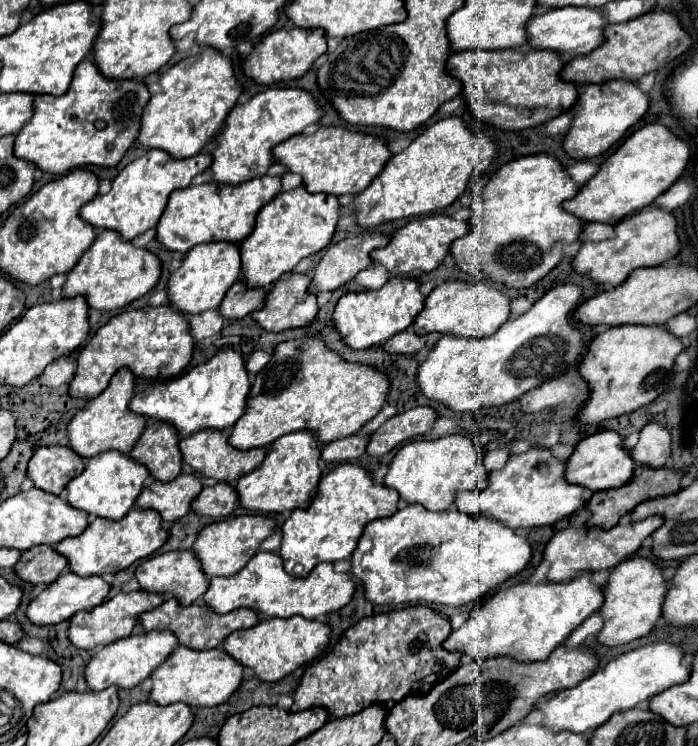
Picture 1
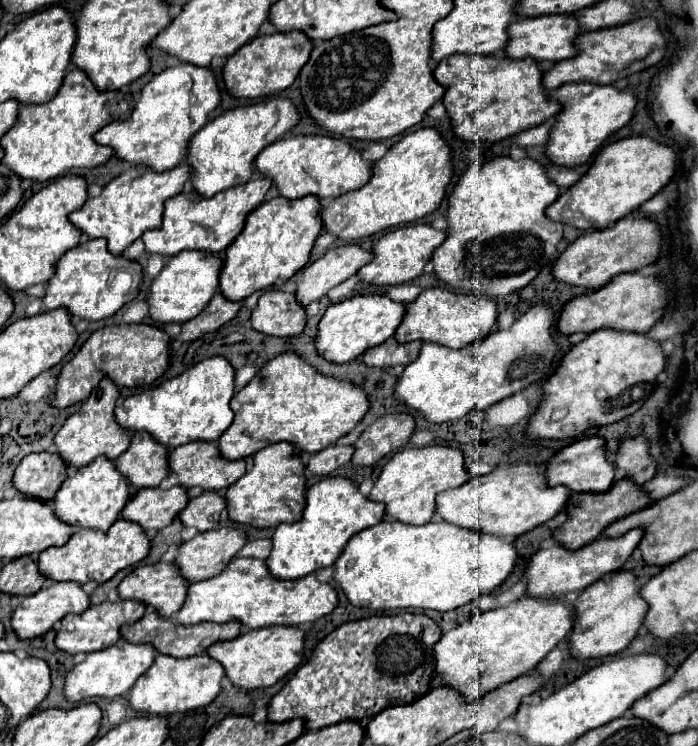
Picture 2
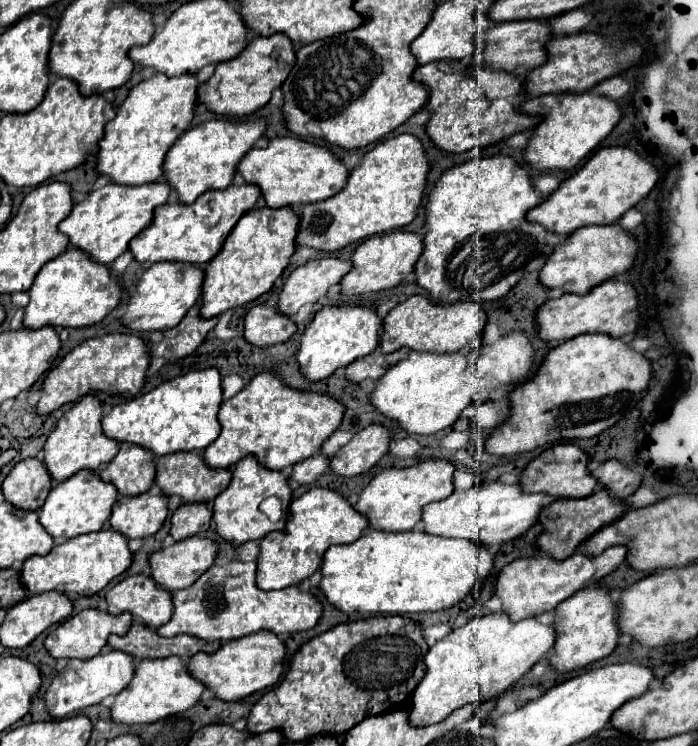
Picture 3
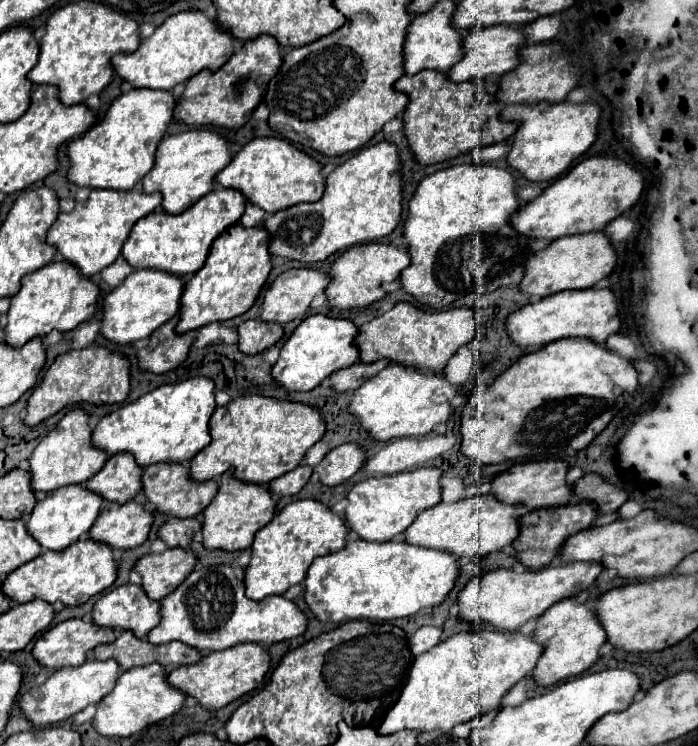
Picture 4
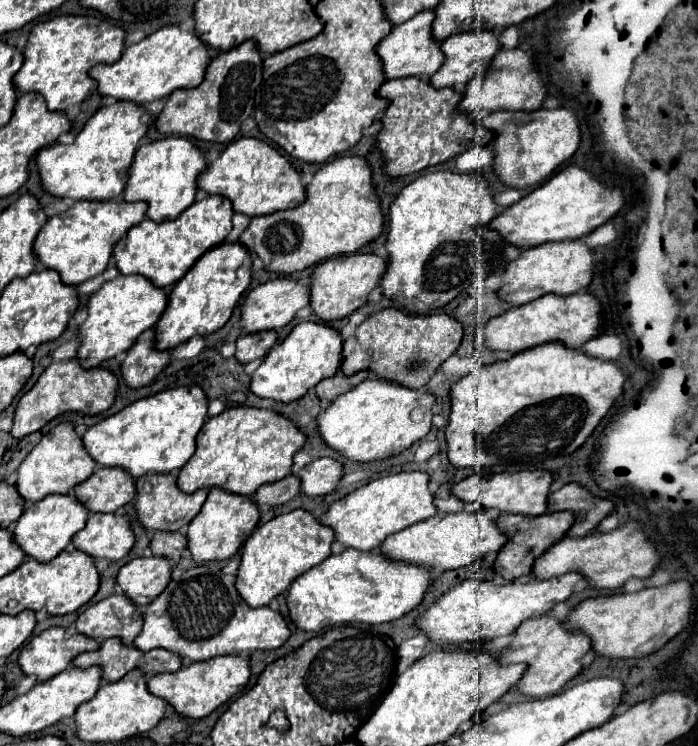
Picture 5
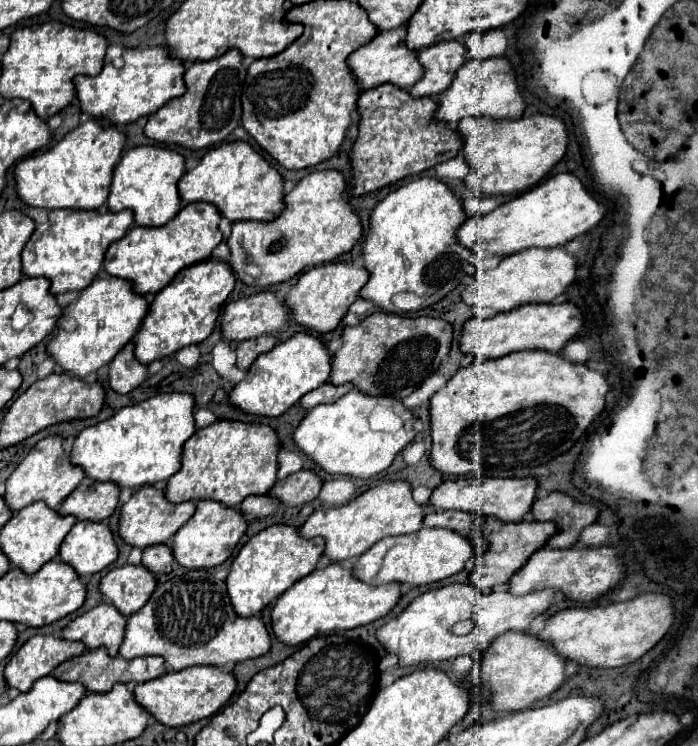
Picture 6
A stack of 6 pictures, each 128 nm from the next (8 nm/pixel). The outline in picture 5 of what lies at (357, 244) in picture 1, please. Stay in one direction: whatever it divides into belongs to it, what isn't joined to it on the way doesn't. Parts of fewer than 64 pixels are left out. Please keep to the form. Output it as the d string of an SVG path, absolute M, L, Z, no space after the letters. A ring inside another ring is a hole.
M274 278L266 284L260 284L258 288L254 288L244 306L242 306L242 322L244 322L244 330L246 332L260 332L260 330L276 330L286 326L300 308L308 306L308 292L310 286L308 284L300 284L294 278Z

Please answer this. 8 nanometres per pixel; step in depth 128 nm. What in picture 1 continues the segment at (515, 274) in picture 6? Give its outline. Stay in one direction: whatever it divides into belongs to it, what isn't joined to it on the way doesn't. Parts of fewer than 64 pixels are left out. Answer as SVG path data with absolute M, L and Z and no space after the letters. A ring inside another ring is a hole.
M654 206L650 210L636 212L624 218L614 228L614 238L602 242L582 242L582 248L574 256L574 270L578 274L586 274L598 284L620 286L636 268L640 266L660 266L680 252L680 238L678 238L678 224L674 214Z

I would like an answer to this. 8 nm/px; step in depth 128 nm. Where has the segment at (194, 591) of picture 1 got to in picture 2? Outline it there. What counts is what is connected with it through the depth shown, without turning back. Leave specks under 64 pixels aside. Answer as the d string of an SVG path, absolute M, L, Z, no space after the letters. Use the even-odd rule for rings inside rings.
M156 562L156 564L144 564L134 568L122 582L120 582L120 598L132 598L140 600L144 604L152 604L160 616L170 618L184 606L184 596L188 596L188 580L180 574L180 568L176 568L174 562Z

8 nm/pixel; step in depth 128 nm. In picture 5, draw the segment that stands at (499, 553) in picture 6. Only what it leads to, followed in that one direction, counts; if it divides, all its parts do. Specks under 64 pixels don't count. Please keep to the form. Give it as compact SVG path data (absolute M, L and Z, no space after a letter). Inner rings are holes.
M548 512L542 516L522 516L522 514L502 514L498 516L498 528L508 536L508 544L500 550L494 570L504 578L520 578L532 572L534 560L542 556L552 544L556 544L574 524L574 512Z

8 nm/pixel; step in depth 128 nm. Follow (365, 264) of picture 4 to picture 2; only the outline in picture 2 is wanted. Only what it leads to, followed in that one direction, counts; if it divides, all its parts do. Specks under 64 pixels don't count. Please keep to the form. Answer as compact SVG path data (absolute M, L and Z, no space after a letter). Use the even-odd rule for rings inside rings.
M410 224L410 226L400 226L396 230L390 230L376 242L376 246L372 248L374 252L372 262L362 266L358 270L358 276L362 278L362 282L376 284L376 286L410 282L424 274L424 266L432 260L432 252L446 240L446 234L448 234L446 230L436 230L430 224Z

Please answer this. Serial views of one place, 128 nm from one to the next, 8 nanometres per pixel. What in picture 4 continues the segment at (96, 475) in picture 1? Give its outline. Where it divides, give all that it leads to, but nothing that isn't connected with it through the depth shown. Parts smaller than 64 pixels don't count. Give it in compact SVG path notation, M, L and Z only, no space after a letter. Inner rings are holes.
M72 484L68 488L58 488L56 492L48 492L32 510L28 520L28 532L48 550L62 550L76 540L90 534L92 522L100 516L100 508L104 504L104 498L82 484Z

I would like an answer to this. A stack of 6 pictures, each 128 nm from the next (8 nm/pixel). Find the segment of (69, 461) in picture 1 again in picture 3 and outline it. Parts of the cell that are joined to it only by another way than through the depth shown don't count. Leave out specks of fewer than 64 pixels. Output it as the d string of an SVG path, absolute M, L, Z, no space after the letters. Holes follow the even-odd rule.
M38 458L20 460L2 484L6 502L22 510L40 510L48 492L52 490L52 478Z

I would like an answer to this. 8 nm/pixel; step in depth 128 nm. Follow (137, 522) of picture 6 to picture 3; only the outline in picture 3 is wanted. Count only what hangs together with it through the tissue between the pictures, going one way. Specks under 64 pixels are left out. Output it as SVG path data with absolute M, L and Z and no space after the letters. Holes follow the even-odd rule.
M180 452L180 456L156 458L156 484L166 496L182 496L182 502L212 502L232 480L232 472L226 468L210 468L202 452Z

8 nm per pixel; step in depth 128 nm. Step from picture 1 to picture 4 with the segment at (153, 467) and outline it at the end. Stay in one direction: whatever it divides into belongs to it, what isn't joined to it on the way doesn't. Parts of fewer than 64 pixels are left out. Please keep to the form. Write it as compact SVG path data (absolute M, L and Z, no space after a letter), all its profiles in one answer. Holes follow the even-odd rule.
M110 456L104 468L86 482L86 488L96 494L100 492L106 500L124 504L142 490L142 472L144 468L136 468L136 460L132 460L132 456Z

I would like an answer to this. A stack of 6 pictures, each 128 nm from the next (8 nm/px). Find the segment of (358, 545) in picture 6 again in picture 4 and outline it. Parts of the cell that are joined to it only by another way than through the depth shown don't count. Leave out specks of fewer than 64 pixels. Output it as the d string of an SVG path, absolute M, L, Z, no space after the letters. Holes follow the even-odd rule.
M416 468L392 476L378 476L358 482L348 494L350 504L346 506L346 524L364 540L394 540L394 536L406 532L406 528L414 522L418 512L432 508L442 500L440 476L440 468Z

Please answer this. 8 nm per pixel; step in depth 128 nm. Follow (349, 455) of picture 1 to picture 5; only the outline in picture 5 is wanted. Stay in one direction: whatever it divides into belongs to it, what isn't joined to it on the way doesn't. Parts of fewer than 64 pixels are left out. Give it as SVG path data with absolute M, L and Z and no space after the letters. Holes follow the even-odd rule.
M290 474L290 476L286 476L284 480L266 484L266 486L262 486L260 490L256 490L254 500L256 500L258 504L278 506L278 504L284 504L284 502L292 500L298 492L300 492L300 478L294 476L294 474Z

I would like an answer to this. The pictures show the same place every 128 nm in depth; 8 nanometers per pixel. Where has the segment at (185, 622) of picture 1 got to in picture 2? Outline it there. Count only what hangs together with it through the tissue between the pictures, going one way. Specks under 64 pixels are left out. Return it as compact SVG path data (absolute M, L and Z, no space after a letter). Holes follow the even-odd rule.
M146 612L140 620L136 620L134 624L126 624L122 628L122 638L128 640L128 642L134 642L134 644L142 644L142 642L150 642L154 644L154 648L160 652L160 654L170 654L170 656L176 656L176 658L188 658L188 656L196 656L200 652L206 652L206 648L218 640L232 640L236 638L238 634L242 632L240 624L236 624L236 620L232 624L212 624L212 622L206 622L206 624L190 624L190 626L182 626L182 624L176 624L174 618L160 618L156 616L156 612Z

